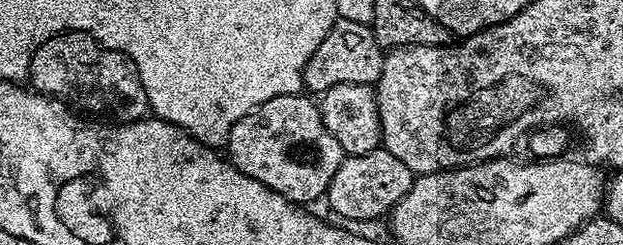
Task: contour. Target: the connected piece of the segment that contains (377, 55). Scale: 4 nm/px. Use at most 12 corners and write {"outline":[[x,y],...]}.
{"outline":[[337,19],[304,86],[375,85],[385,49],[371,27]]}

